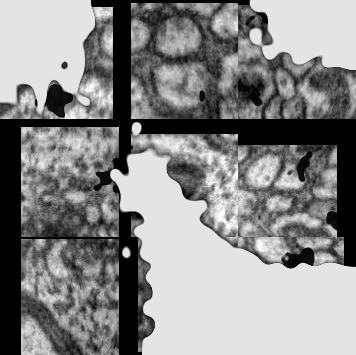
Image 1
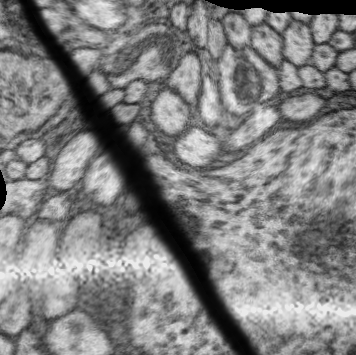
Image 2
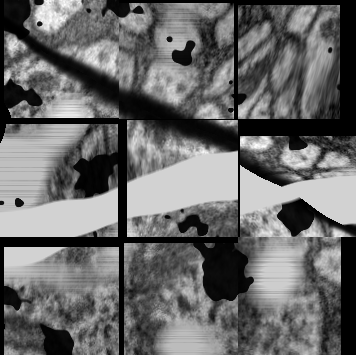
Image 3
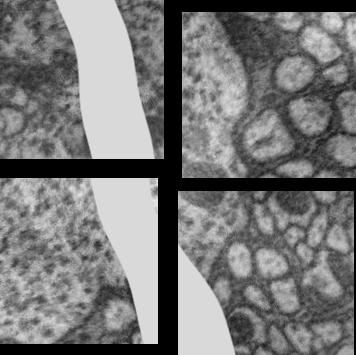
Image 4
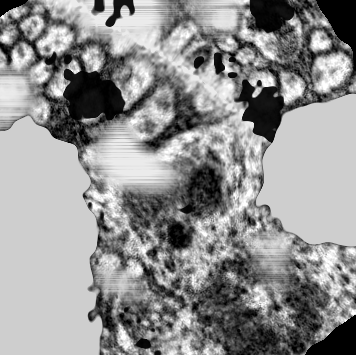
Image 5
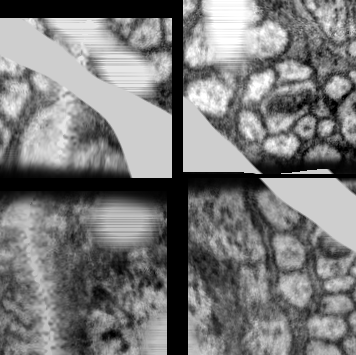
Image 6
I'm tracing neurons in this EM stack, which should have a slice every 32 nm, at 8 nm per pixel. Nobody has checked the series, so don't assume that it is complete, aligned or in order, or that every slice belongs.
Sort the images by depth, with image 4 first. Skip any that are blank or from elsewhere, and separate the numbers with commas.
4, 2, 1, 5, 3, 6

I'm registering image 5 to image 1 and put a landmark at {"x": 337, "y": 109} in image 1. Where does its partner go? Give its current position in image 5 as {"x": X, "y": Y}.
{"x": 284, "y": 36}

